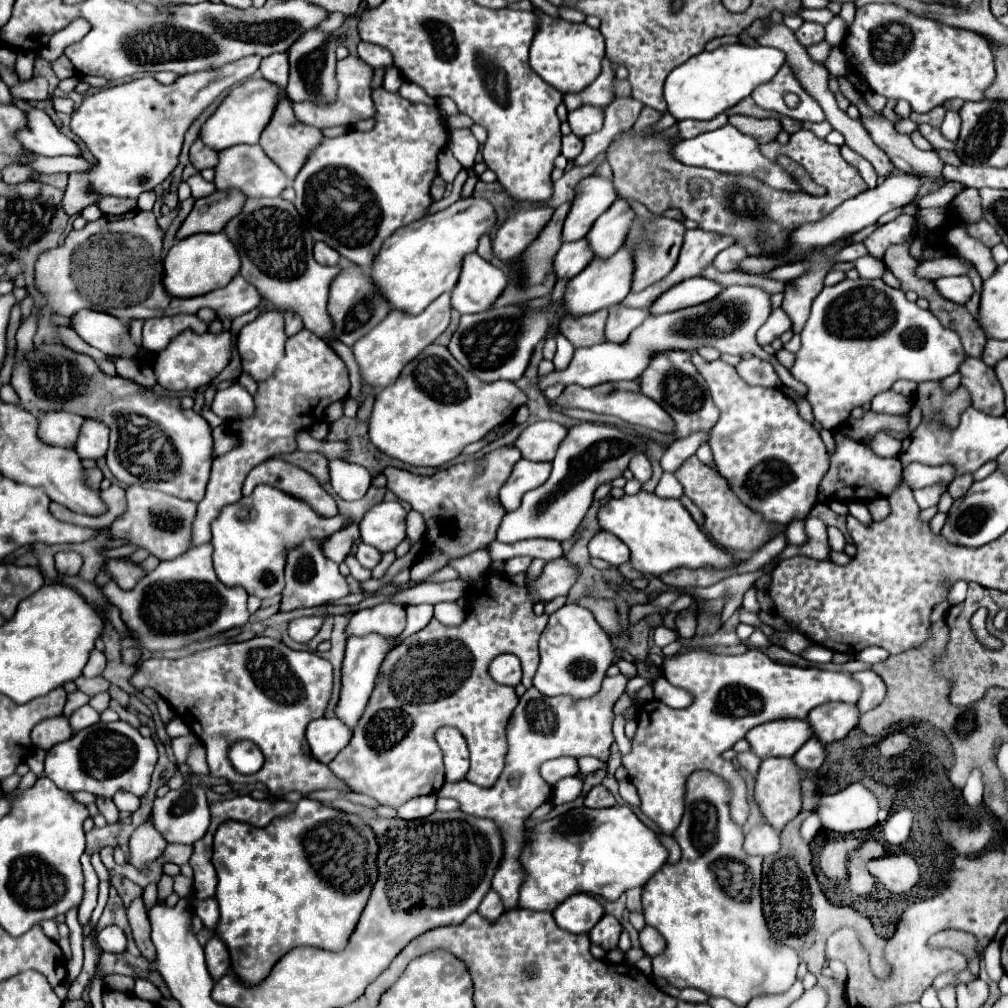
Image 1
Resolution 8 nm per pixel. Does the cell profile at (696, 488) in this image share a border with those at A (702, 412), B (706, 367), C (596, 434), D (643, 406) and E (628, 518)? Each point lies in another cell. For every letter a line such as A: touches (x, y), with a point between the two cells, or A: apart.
A: apart
B: touches (746, 505)
C: apart
D: apart
E: touches (715, 541)

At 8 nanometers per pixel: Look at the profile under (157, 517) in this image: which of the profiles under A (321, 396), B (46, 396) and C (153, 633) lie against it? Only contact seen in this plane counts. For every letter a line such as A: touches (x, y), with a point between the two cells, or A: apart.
A: touches (192, 524)
B: touches (161, 491)
C: touches (178, 556)

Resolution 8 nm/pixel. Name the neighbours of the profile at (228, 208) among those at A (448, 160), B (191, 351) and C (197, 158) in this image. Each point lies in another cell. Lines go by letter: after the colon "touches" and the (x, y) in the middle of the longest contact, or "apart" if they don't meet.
A: apart
B: apart
C: apart

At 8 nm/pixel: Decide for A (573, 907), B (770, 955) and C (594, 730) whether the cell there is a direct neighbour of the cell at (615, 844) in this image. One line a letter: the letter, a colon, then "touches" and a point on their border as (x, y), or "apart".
A: touches (571, 895)
B: touches (654, 873)
C: touches (519, 864)

